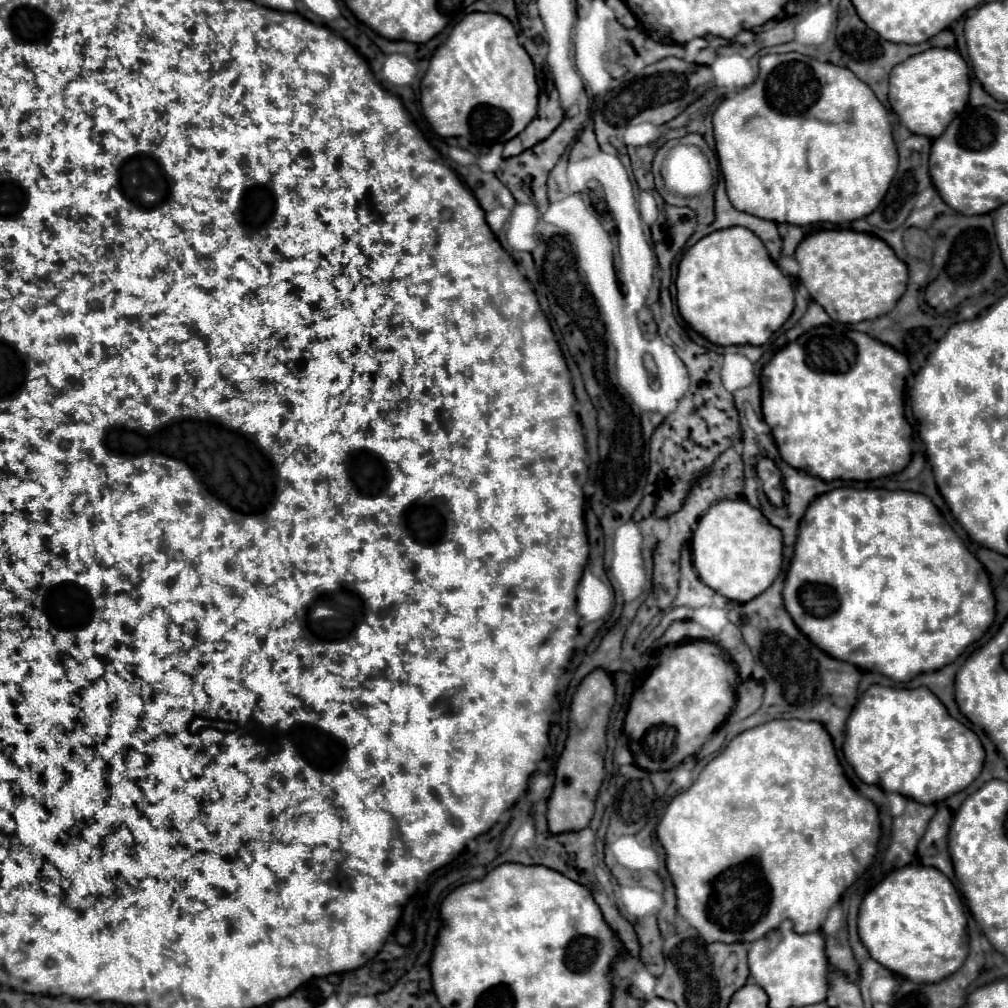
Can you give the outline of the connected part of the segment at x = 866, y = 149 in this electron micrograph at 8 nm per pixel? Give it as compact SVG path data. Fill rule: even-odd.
M789 52L789 54L767 54L759 60L759 66L761 66L761 70L759 70L757 80L751 86L747 86L745 90L737 92L733 96L727 96L713 114L717 156L719 156L719 166L721 166L723 178L725 178L727 196L729 196L731 204L737 210L753 214L753 216L773 220L773 222L789 222L789 224L797 224L797 226L807 226L807 224L815 224L815 222L843 224L847 220L853 222L853 220L869 216L883 200L883 196L893 180L893 174L897 170L897 148L893 142L891 122L889 122L885 106L877 100L873 90L869 90L869 86L865 86L865 82L861 82L851 70L845 70L845 68L829 64L829 62L819 62L809 56Z

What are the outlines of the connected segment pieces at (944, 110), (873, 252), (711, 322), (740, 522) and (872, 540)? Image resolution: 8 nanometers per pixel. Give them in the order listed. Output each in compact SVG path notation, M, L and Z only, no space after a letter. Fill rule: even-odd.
M929 48L897 64L889 76L889 104L913 134L937 138L969 100L969 68L953 48Z
M819 230L803 238L795 250L795 260L801 268L801 284L833 320L843 324L857 324L885 316L907 290L907 264L895 256L885 240L867 232Z
M741 226L711 232L709 236L701 238L695 246L691 246L679 264L679 276L675 284L677 284L677 306L681 316L693 326L693 330L703 334L713 344L721 346L765 344L771 338L771 334L785 324L785 320L791 316L795 308L789 278L771 260L763 242L751 230L745 230Z
M721 500L713 504L699 520L699 526L691 540L691 554L693 554L693 566L699 572L699 578L713 588L715 592L723 594L725 598L733 602L749 602L761 592L765 592L773 580L777 578L781 564L783 564L783 540L781 530L777 530L763 514L761 510L753 508L747 500Z
M835 488L815 498L799 526L793 562L785 578L783 600L785 600L787 612L791 614L799 630L805 636L809 636L823 652L827 652L837 660L855 664L857 668L879 672L895 682L909 682L923 672L933 672L943 668L945 664L951 664L971 642L979 640L995 620L995 594L993 594L991 580L985 566L977 560L977 556L973 556L965 548L961 538L945 522L945 518L935 508L935 504L925 494L909 492L909 490L891 492L885 488Z

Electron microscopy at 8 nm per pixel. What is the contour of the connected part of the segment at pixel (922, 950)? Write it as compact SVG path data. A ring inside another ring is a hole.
M909 864L889 872L865 894L859 910L859 936L879 964L913 982L939 982L951 976L961 968L969 950L967 918L959 892L945 874L923 864Z

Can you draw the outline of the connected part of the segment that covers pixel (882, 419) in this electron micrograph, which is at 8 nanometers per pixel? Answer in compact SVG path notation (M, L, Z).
M821 326L815 330L809 330L807 336L803 336L801 340L795 340L791 344L787 344L783 350L779 350L775 354L775 358L763 368L761 372L761 386L763 386L763 418L771 428L771 434L777 442L777 448L783 456L783 460L803 472L811 472L811 476L817 476L821 480L875 480L881 476L891 476L901 472L909 460L911 460L911 426L903 416L903 390L905 390L905 376L909 372L909 360L897 352L895 348L891 348L889 344L883 344L875 338L871 338L869 334L851 330L843 326Z

